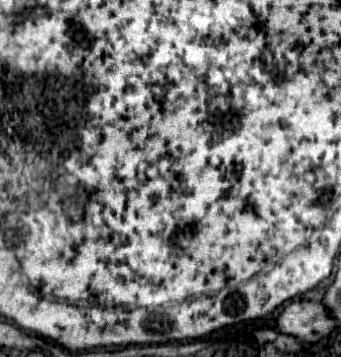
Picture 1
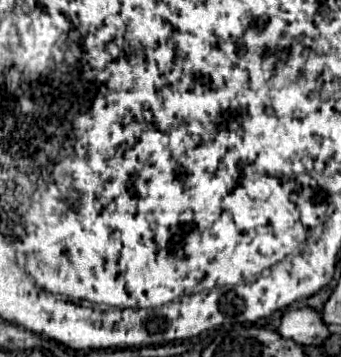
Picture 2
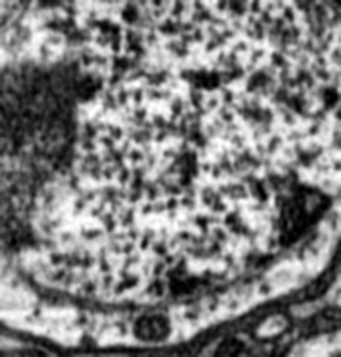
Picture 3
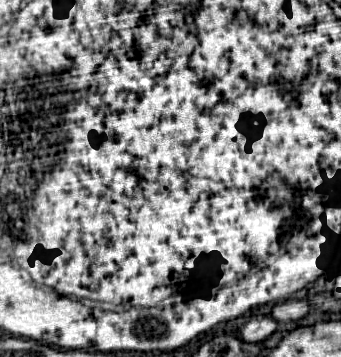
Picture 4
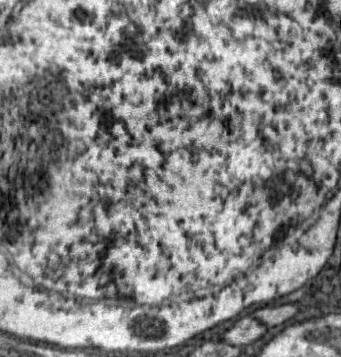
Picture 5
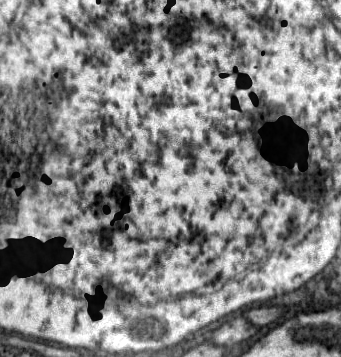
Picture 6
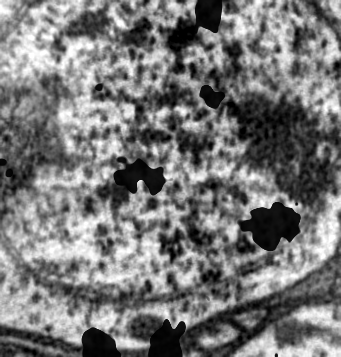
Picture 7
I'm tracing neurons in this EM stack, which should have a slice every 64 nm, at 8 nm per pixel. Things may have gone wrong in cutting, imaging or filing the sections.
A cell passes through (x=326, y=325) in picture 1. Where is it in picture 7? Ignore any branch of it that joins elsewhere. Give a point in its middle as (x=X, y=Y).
(x=211, y=339)

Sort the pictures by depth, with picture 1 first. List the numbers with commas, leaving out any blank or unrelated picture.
1, 2, 3, 4, 5, 6, 7

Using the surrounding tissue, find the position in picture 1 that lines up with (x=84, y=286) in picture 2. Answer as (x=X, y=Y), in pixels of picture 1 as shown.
(x=82, y=287)

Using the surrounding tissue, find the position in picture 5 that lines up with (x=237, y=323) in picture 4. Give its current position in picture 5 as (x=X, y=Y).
(x=235, y=325)

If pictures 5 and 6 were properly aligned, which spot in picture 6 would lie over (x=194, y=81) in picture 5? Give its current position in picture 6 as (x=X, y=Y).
(x=193, y=82)

